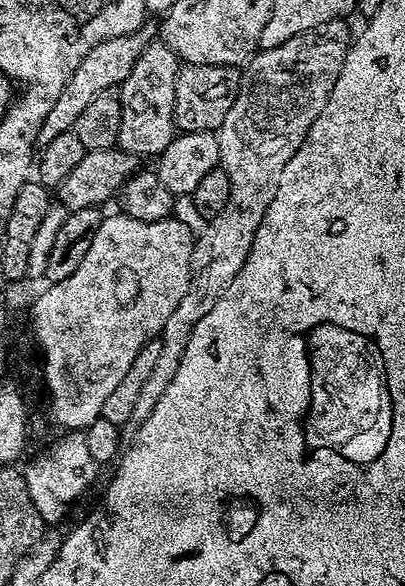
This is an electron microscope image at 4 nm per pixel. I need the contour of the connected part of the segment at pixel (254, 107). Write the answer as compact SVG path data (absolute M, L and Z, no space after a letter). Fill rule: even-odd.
M343 18L331 19L306 33L298 33L298 37L290 37L290 41L282 41L282 45L278 45L274 49L257 50L256 54L248 60L243 68L238 97L234 97L234 105L230 105L230 113L226 113L226 121L222 121L219 131L215 132L220 153L219 167L226 173L226 177L230 177L230 201L226 201L226 209L222 209L222 213L218 213L218 217L207 220L203 229L195 236L192 244L192 260L190 261L190 289L186 293L186 297L182 297L182 301L178 301L178 309L174 309L174 313L170 313L166 325L160 330L158 337L162 341L162 349L158 353L158 361L154 365L154 370L150 373L150 377L145 384L142 385L138 402L134 404L132 420L126 424L129 432L136 432L140 425L146 421L146 417L150 417L150 413L154 413L154 405L158 405L162 393L166 393L166 388L170 385L170 381L174 381L174 373L178 373L178 369L182 365L182 353L186 349L186 341L190 341L192 327L198 325L198 321L202 321L202 317L206 317L206 313L210 313L210 309L214 309L214 304L218 302L218 297L222 297L222 293L226 293L230 281L234 281L234 277L238 277L238 269L242 269L242 265L246 265L246 257L250 257L250 249L254 245L254 239L258 233L258 225L262 225L262 217L266 217L266 209L270 209L270 201L274 201L274 193L278 193L278 185L282 181L282 169L286 169L290 157L294 157L294 153L298 153L306 133L310 133L310 125L314 125L314 121L318 121L318 113L322 113L322 109L326 109L326 101L330 101L330 93L334 89L334 81L338 81L338 73L342 73L342 65L346 61L346 53L354 38L353 32L348 32L348 27L344 23L347 22Z

